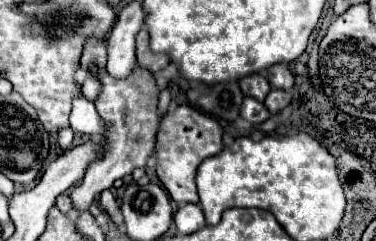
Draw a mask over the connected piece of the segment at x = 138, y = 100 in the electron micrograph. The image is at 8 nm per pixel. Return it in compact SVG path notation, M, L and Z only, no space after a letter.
M137 67L127 79L111 79L107 71L101 71L97 75L103 83L103 91L97 97L95 107L99 115L107 123L111 123L111 129L103 135L107 147L105 155L87 167L85 177L69 195L73 203L73 213L85 211L103 189L109 189L113 181L131 175L133 169L145 167L147 159L155 153L159 115L157 115L157 87L153 75L141 67Z

